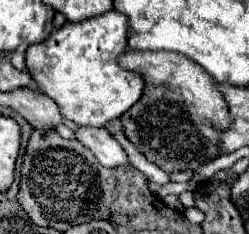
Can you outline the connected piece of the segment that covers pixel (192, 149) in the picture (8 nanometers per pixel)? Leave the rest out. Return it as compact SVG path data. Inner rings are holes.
M126 51L120 57L120 65L142 73L146 79L144 95L126 111L120 121L128 141L154 165L166 173L178 173L216 159L222 149L222 129L230 129L230 109L222 97L216 81L198 63L186 59L186 55L174 51Z

